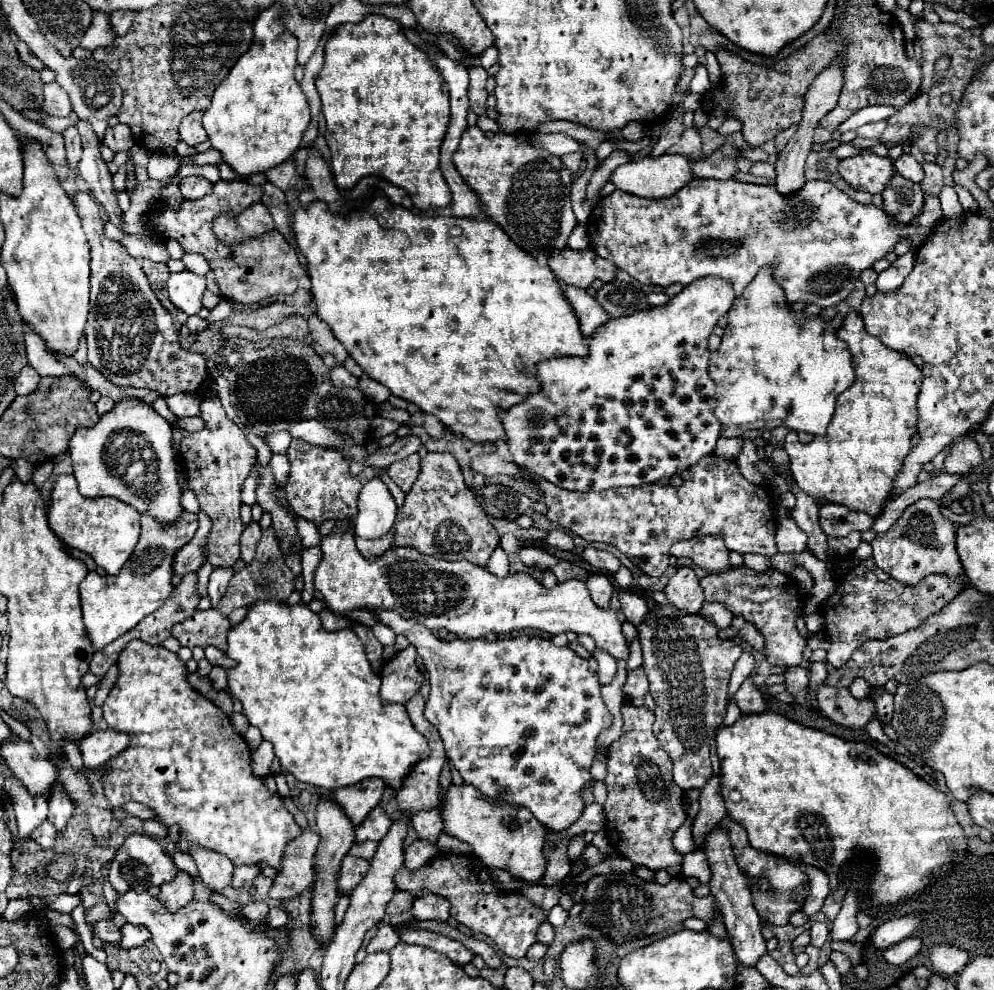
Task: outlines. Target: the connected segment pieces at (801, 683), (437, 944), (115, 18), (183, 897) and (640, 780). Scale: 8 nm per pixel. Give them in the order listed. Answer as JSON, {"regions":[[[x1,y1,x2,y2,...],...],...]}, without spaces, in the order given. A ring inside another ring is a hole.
{"regions":[[[793,666,785,670,785,686,791,694,805,690,809,684,809,670,803,666]],[[401,928,399,936,407,944,419,944,419,946,433,948,433,950,449,956,459,966,465,966,465,964,469,964,475,958,473,950,465,948,461,942,457,942,457,940,453,940,449,936,443,936,443,934,435,934,435,932,429,932,429,930]],[[117,10,117,12,113,12,109,16,111,26,113,26,113,34,115,36,123,36,125,32,129,32,133,16,135,16,135,12,129,12,129,10]],[[177,872,177,876,171,882,161,884,159,898,167,904,169,910,177,912,183,908,189,900,193,900,193,878,187,872]],[[629,700,623,702,621,706,623,712,623,734,617,742,609,746,609,756,607,756,607,768,609,774,605,778,607,786,607,800,605,800,605,814,607,814,607,824,605,824,605,834,611,842,611,846,625,858,629,858,635,866,645,866,653,872,657,870,667,870,671,876,681,876,681,862,683,856,675,850,673,846,673,834,675,830,687,820,685,812,685,794,677,784,673,784,673,764,669,760,669,754,659,746,651,726,655,722,655,714,649,712,645,706,637,708]]]}

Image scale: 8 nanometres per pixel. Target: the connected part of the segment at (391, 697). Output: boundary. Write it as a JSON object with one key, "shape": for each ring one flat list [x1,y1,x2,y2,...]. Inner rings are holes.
{"shape":[[407,646,393,660,385,662,381,670,381,698,385,704,405,704,423,684,423,674,417,668,417,650]]}

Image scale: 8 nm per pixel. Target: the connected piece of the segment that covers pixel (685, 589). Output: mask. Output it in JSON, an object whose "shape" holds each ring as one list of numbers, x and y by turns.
{"shape":[[685,566,679,568,669,578,665,586,665,596,675,608,685,610,689,614,697,614,703,604,703,592,699,586,699,578,691,568,685,568]]}

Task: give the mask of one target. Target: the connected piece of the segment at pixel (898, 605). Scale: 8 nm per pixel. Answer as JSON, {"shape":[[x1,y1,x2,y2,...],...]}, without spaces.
{"shape":[[871,558,859,562,857,568,843,574,837,592,827,600,825,606,821,606,825,616,825,634,831,642,829,662,835,668,841,668,865,640,887,640,917,628,929,614,941,612,943,606,947,606,959,592,961,582,949,580,947,576,931,574,917,586,907,588,905,584,893,580,889,574,881,572]]}

